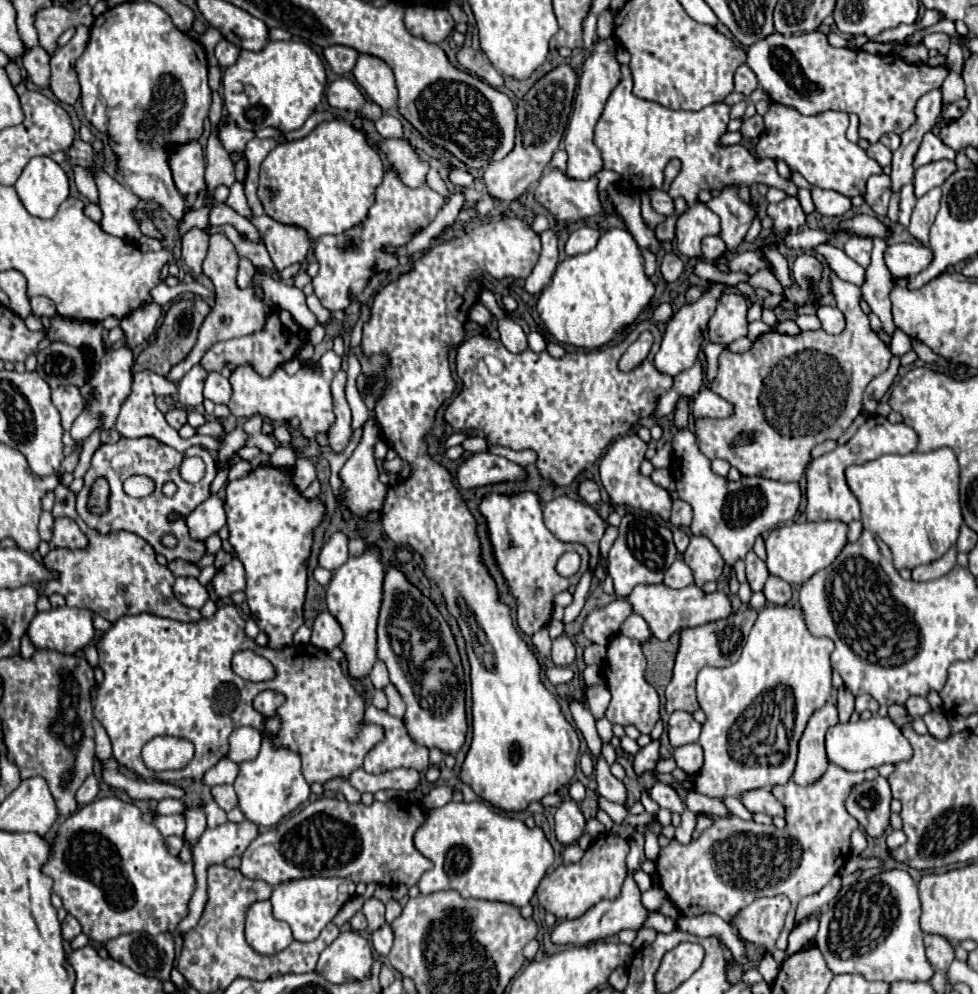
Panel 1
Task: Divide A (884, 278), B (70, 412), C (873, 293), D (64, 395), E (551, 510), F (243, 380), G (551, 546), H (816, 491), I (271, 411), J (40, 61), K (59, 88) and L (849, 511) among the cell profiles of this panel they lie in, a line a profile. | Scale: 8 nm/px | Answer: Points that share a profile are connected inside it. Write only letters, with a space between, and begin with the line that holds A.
A C
B D
E
F I
G
H L
J
K

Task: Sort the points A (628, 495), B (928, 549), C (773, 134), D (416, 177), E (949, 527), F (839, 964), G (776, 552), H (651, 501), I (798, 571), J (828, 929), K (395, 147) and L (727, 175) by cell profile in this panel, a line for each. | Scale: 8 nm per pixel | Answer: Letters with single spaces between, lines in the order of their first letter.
A H
B E
C
D K
F J
G I
L

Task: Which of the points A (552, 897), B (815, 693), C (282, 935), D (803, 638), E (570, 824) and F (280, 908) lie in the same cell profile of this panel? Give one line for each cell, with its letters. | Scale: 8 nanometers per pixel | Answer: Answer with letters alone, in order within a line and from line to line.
A
B D
C
E
F

